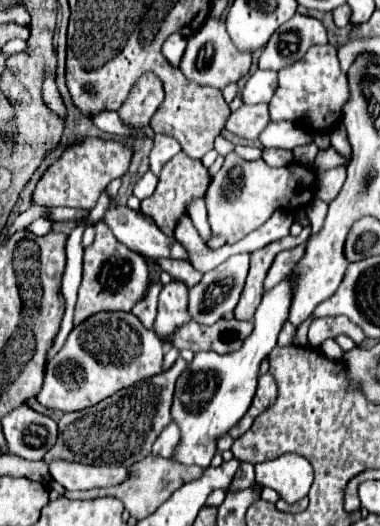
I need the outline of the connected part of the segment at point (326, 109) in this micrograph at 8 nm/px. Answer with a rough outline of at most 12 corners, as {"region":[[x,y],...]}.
{"region":[[336,48],[278,72],[270,122],[330,134],[350,98]]}

